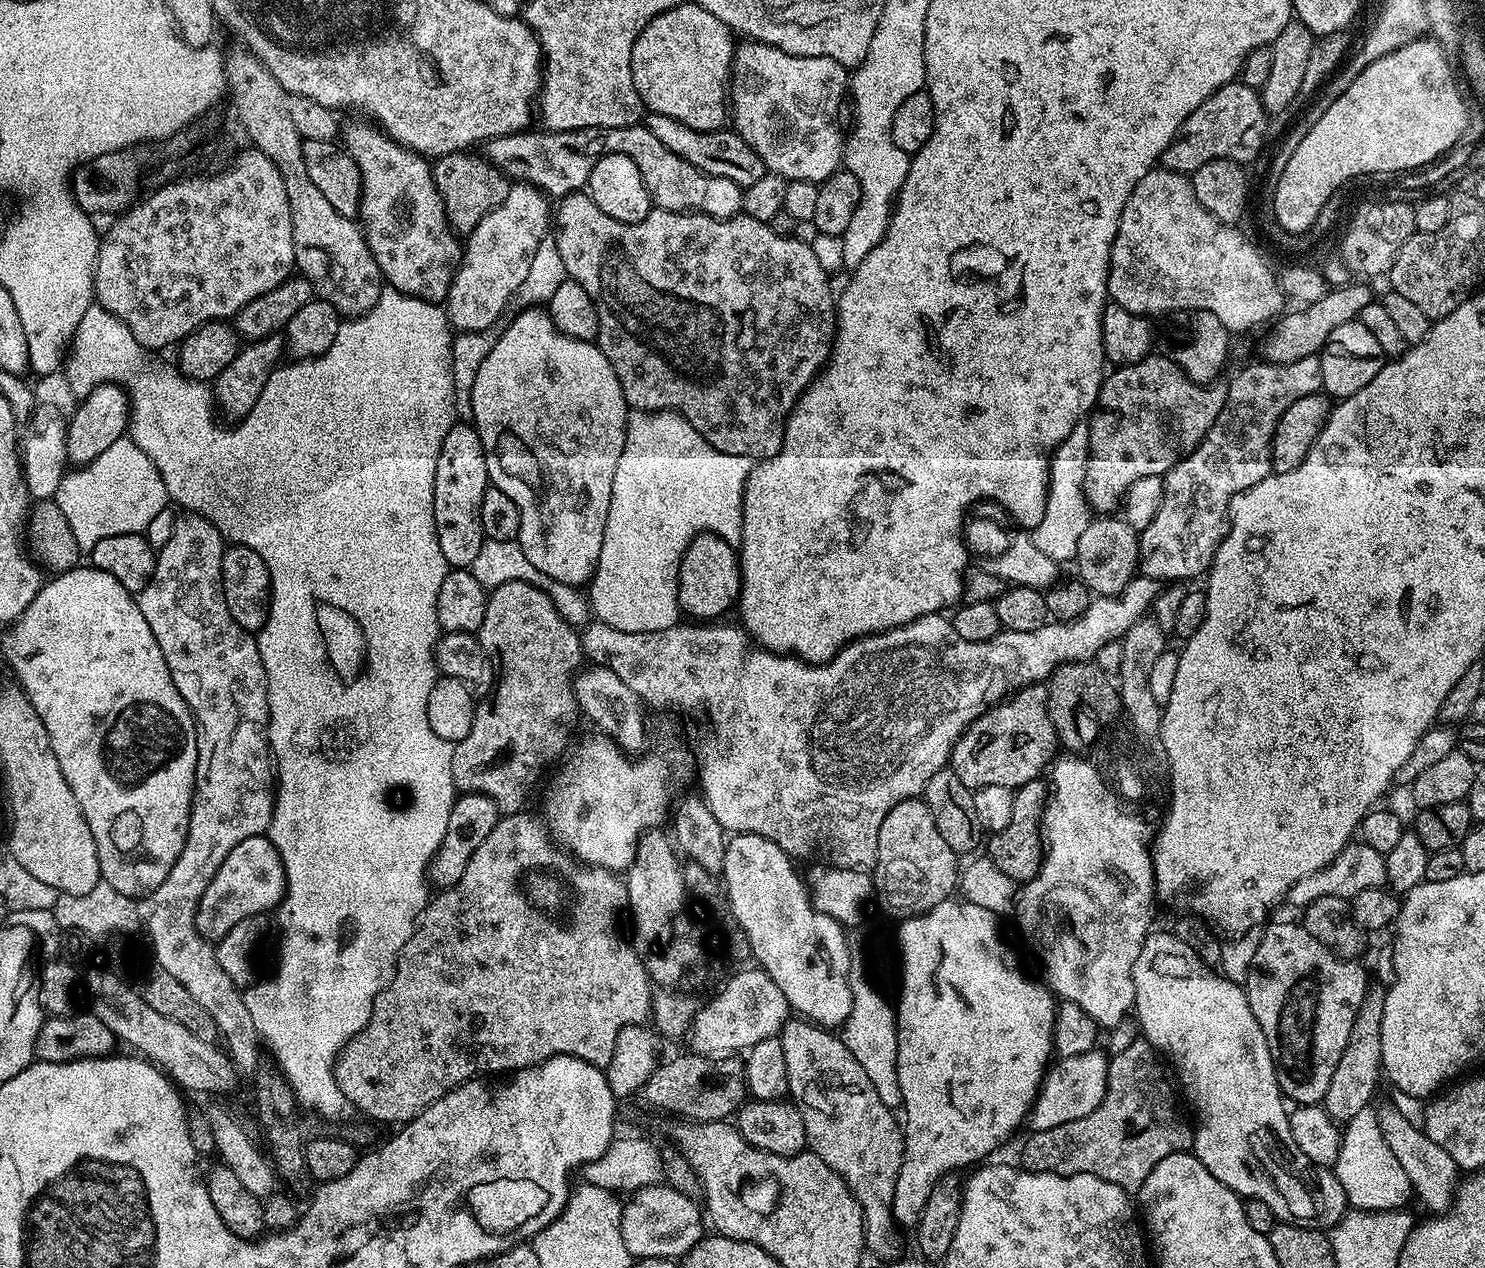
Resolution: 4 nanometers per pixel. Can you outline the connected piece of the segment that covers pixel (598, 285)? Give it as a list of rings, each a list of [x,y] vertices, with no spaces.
[[[577,190],[559,197],[560,205],[554,208],[554,235],[556,237],[556,245],[558,246],[558,254],[562,254],[562,266],[566,266],[568,271],[568,279],[578,282],[582,286],[582,290],[586,290],[586,294],[590,294],[590,298],[594,302],[594,306],[598,310],[598,334],[596,340],[598,346],[606,354],[606,358],[610,362],[610,366],[614,366],[614,374],[618,374],[618,382],[624,391],[624,397],[628,403],[629,409],[639,410],[642,412],[678,412],[690,422],[690,426],[694,426],[694,430],[698,430],[698,434],[702,434],[702,438],[706,438],[706,442],[710,442],[710,446],[714,446],[718,450],[722,450],[726,454],[734,454],[735,456],[748,456],[753,462],[766,460],[768,457],[778,454],[778,450],[784,441],[784,423],[788,421],[792,408],[796,405],[801,394],[808,389],[808,385],[812,383],[820,374],[820,369],[828,363],[832,354],[832,341],[836,335],[836,302],[837,297],[832,296],[832,284],[828,281],[830,276],[829,269],[822,267],[818,262],[817,255],[811,249],[809,241],[795,240],[795,235],[779,236],[771,229],[768,222],[755,220],[743,214],[737,214],[726,218],[714,218],[707,216],[701,212],[671,212],[666,208],[653,207],[652,211],[646,214],[646,218],[642,218],[642,222],[634,222],[627,224],[626,222],[618,222],[618,218],[610,218],[610,214],[605,214],[603,210],[598,210],[598,206],[590,197],[587,191]]]

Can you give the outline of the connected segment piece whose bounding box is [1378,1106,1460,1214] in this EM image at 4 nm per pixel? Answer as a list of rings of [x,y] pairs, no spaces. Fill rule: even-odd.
[[[1395,1106],[1379,1109],[1380,1129],[1386,1144],[1393,1151],[1394,1158],[1401,1163],[1402,1170],[1411,1182],[1416,1198],[1428,1208],[1428,1212],[1439,1214],[1447,1211],[1455,1199],[1460,1180],[1460,1169],[1450,1154],[1438,1146],[1433,1139],[1424,1133],[1423,1127],[1411,1124],[1405,1113]]]

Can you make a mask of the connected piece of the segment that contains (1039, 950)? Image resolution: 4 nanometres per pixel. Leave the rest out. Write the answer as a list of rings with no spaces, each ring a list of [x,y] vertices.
[[[1053,759],[1050,765],[1050,795],[1044,806],[1042,817],[1042,836],[1046,841],[1044,849],[1044,859],[1040,861],[1040,869],[1034,878],[1023,881],[1022,887],[1016,893],[1016,903],[1014,905],[1014,917],[1016,924],[1020,927],[1022,935],[1028,939],[1030,947],[1036,951],[1036,956],[1040,959],[1040,964],[1044,967],[1043,979],[1049,988],[1061,1001],[1077,1003],[1099,1025],[1101,1029],[1112,1028],[1115,1024],[1120,1024],[1124,1020],[1124,1015],[1133,1011],[1136,1003],[1136,987],[1132,971],[1134,962],[1138,962],[1138,954],[1144,945],[1144,939],[1150,935],[1152,924],[1152,911],[1158,905],[1156,895],[1156,875],[1152,869],[1152,859],[1148,857],[1148,852],[1144,852],[1144,827],[1136,824],[1135,818],[1120,816],[1120,811],[1116,809],[1116,804],[1112,804],[1112,796],[1104,792],[1104,784],[1096,780],[1096,772],[1088,768],[1088,764],[1080,764],[1077,760]]]

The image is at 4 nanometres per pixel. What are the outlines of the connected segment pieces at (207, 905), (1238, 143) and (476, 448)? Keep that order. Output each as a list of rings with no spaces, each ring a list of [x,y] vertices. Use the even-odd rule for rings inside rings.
[[[267,835],[246,838],[246,842],[238,842],[238,846],[234,846],[234,850],[230,850],[230,854],[226,854],[226,862],[222,862],[222,866],[218,866],[218,874],[214,874],[210,886],[206,886],[206,894],[202,894],[200,905],[196,911],[196,929],[208,941],[218,941],[232,927],[238,926],[238,922],[242,922],[242,918],[263,917],[267,908],[268,911],[275,909],[284,896],[285,886],[286,878],[284,877],[282,858],[272,841],[268,839]]]
[[[1239,82],[1222,86],[1182,126],[1170,142],[1162,157],[1163,167],[1172,172],[1191,174],[1211,160],[1233,160],[1245,166],[1264,148],[1264,135],[1268,132],[1270,116],[1265,111],[1261,93]]]
[[[468,422],[453,424],[442,442],[434,474],[434,526],[449,569],[471,569],[478,550],[482,550],[486,539],[482,530],[482,498],[489,486],[486,458],[475,427]]]

